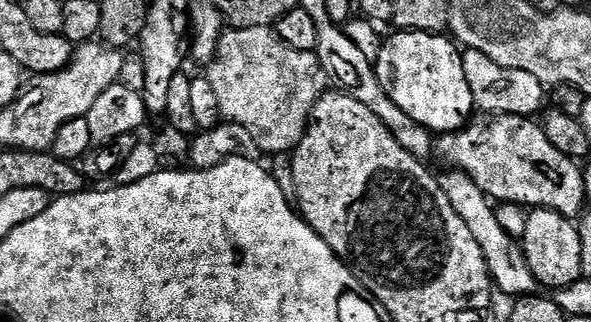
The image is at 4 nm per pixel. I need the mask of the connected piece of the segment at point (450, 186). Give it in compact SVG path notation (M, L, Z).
M446 171L441 174L442 190L448 195L448 203L456 210L456 215L468 223L468 231L472 231L472 239L480 243L480 251L484 251L486 266L490 272L490 280L496 286L497 292L507 293L509 297L521 299L533 294L536 282L532 275L532 267L528 267L528 259L524 255L521 244L506 234L498 213L494 210L495 202L477 186L468 173L461 171Z

